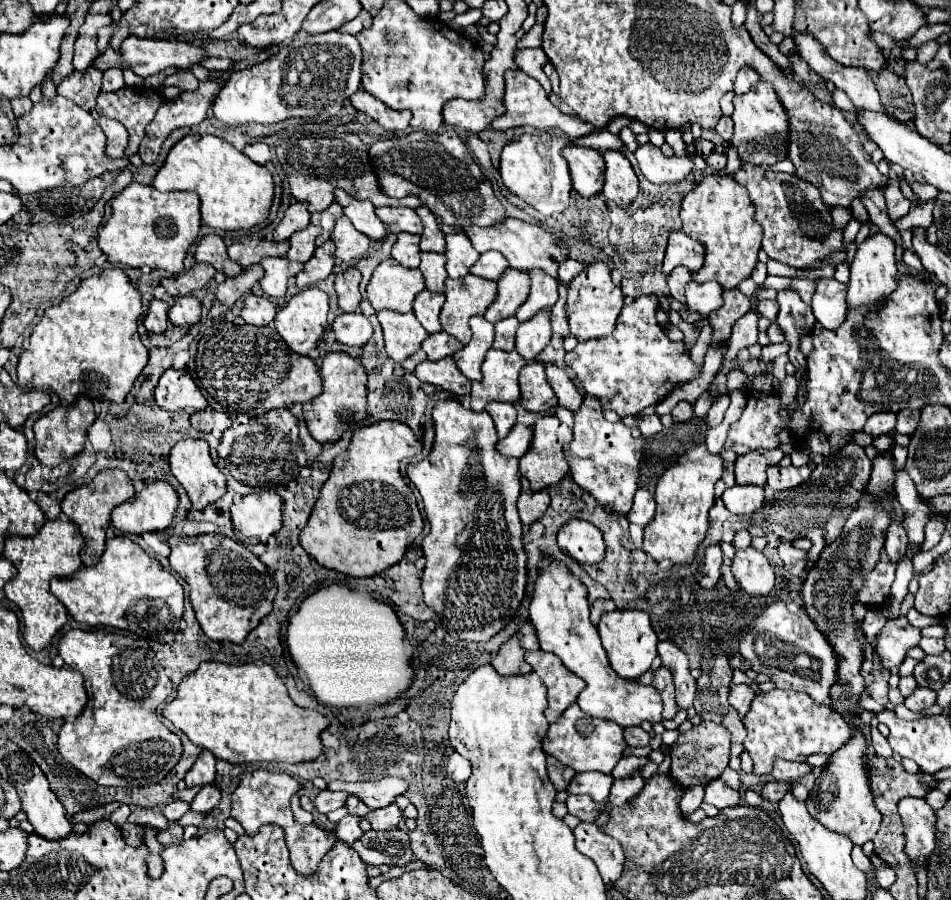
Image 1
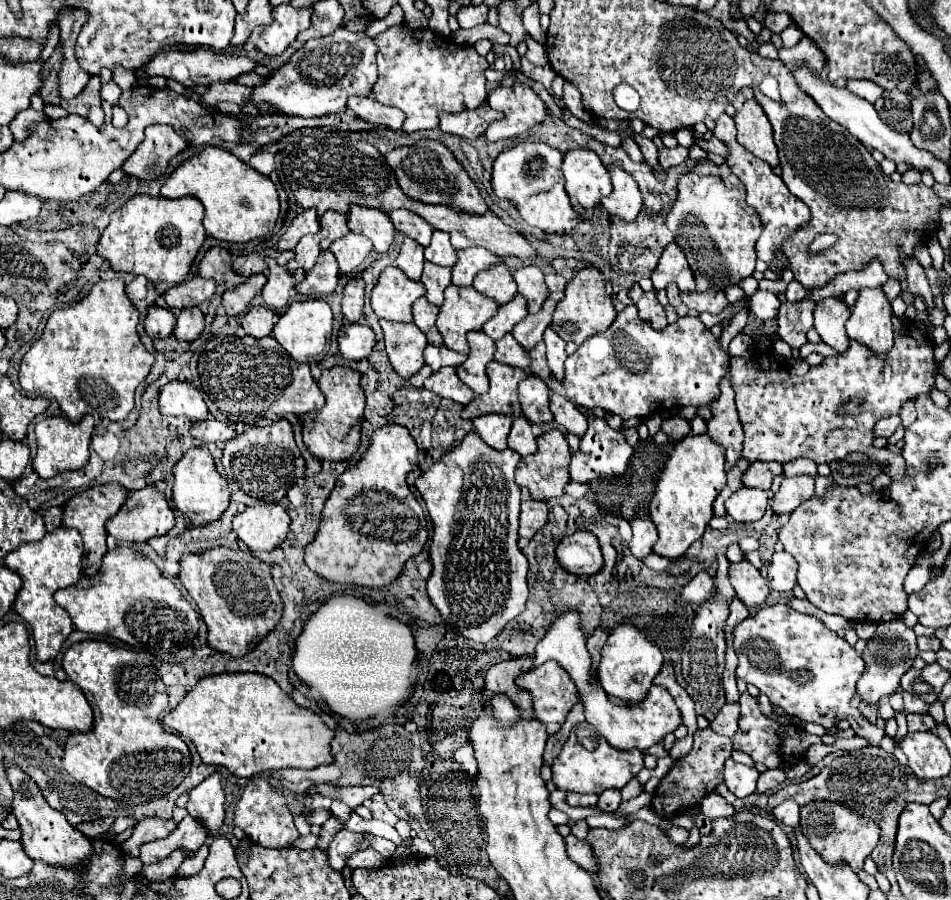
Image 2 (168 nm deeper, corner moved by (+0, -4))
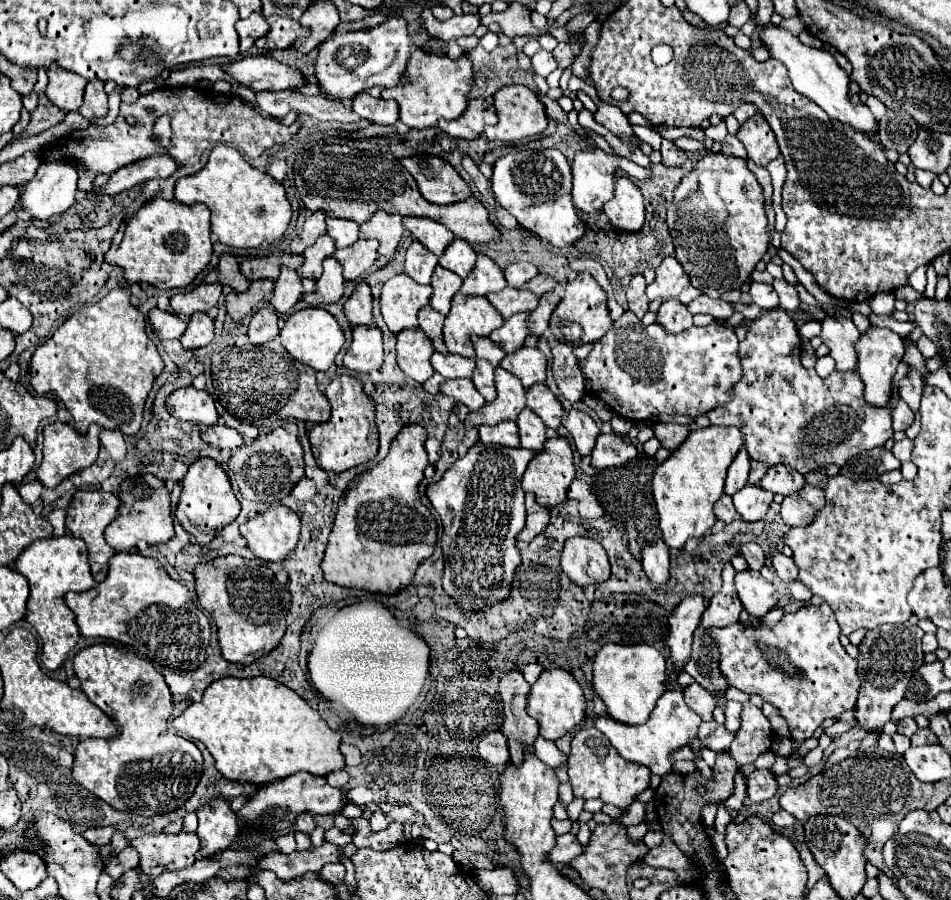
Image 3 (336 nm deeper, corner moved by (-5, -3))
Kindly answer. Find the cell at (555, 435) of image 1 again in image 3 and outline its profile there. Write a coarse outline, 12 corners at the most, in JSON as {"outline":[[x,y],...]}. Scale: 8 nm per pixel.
{"outline":[[566,437],[532,457],[522,489],[544,507],[566,501],[576,475]]}

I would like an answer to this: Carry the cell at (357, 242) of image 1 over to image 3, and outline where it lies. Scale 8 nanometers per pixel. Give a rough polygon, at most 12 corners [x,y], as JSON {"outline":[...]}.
{"outline":[[358,239],[336,249],[344,279],[354,281],[376,259],[378,241]]}

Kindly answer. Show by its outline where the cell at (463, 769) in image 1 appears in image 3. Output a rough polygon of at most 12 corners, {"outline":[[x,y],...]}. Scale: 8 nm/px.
{"outline":[[484,735],[478,757],[490,765],[506,765],[506,737]]}

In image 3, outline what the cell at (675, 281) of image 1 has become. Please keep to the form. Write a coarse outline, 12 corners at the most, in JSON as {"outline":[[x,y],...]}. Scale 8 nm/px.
{"outline":[[664,301],[658,323],[670,333],[692,327],[692,313],[680,301]]}

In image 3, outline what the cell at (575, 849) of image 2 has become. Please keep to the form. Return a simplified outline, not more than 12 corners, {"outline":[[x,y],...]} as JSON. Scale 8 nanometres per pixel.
{"outline":[[572,833],[558,835],[554,863],[568,865],[584,851]]}

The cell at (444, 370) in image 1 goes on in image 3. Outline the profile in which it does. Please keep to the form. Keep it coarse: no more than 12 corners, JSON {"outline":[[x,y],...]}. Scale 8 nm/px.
{"outline":[[446,379],[440,391],[468,409],[486,401],[470,379]]}

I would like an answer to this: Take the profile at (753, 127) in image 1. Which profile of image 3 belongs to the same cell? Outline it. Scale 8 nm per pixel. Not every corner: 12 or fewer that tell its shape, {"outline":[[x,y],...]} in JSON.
{"outline":[[762,113],[742,123],[736,137],[748,157],[766,167],[780,155]]}

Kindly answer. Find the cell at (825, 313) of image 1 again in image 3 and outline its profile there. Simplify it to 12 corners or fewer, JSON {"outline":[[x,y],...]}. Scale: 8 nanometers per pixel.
{"outline":[[850,317],[820,319],[836,371],[856,369],[860,331]]}

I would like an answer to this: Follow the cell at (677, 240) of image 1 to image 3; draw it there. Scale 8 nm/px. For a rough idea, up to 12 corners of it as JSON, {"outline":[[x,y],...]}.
{"outline":[[664,257],[646,287],[650,301],[678,299],[700,295],[676,257]]}

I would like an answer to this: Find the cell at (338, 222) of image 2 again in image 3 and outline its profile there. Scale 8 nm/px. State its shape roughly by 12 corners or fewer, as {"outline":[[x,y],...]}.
{"outline":[[326,219],[328,235],[336,247],[348,247],[358,239],[358,223]]}

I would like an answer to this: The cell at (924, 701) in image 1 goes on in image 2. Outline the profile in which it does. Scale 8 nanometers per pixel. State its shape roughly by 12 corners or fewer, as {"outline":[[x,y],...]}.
{"outline":[[907,714],[909,732],[931,732],[935,720],[925,716]]}

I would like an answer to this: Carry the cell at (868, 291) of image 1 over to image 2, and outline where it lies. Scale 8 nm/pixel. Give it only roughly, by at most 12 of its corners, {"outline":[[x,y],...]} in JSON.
{"outline":[[861,290],[847,336],[873,354],[893,348],[891,304]]}

